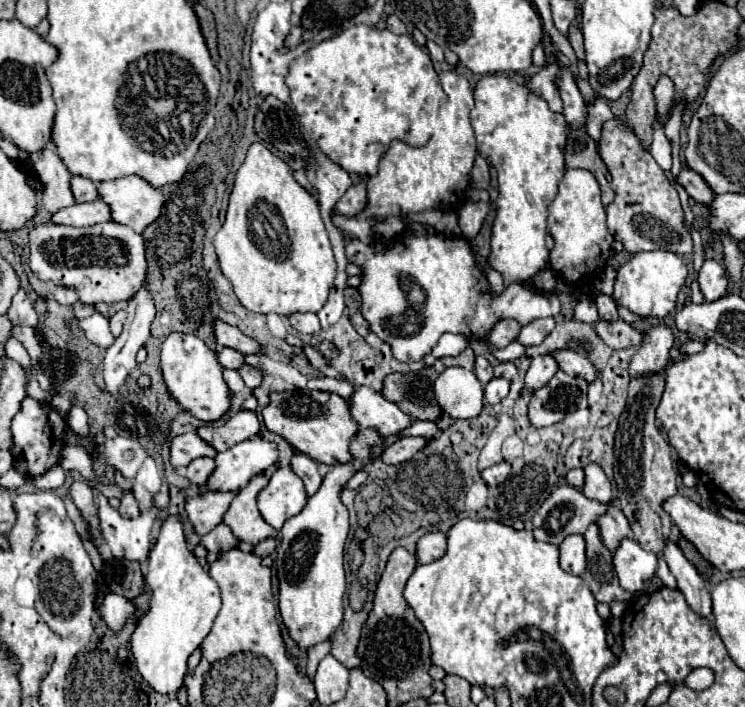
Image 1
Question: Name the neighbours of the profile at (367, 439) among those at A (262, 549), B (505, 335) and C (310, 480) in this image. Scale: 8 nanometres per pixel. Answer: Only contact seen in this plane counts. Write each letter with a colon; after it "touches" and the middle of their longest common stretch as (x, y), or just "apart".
A: touches (276, 546)
B: apart
C: touches (318, 489)

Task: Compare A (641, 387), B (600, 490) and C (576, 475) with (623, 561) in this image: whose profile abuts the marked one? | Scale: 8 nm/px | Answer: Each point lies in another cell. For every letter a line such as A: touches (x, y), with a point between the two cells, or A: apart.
A: touches (644, 547)
B: apart
C: apart

